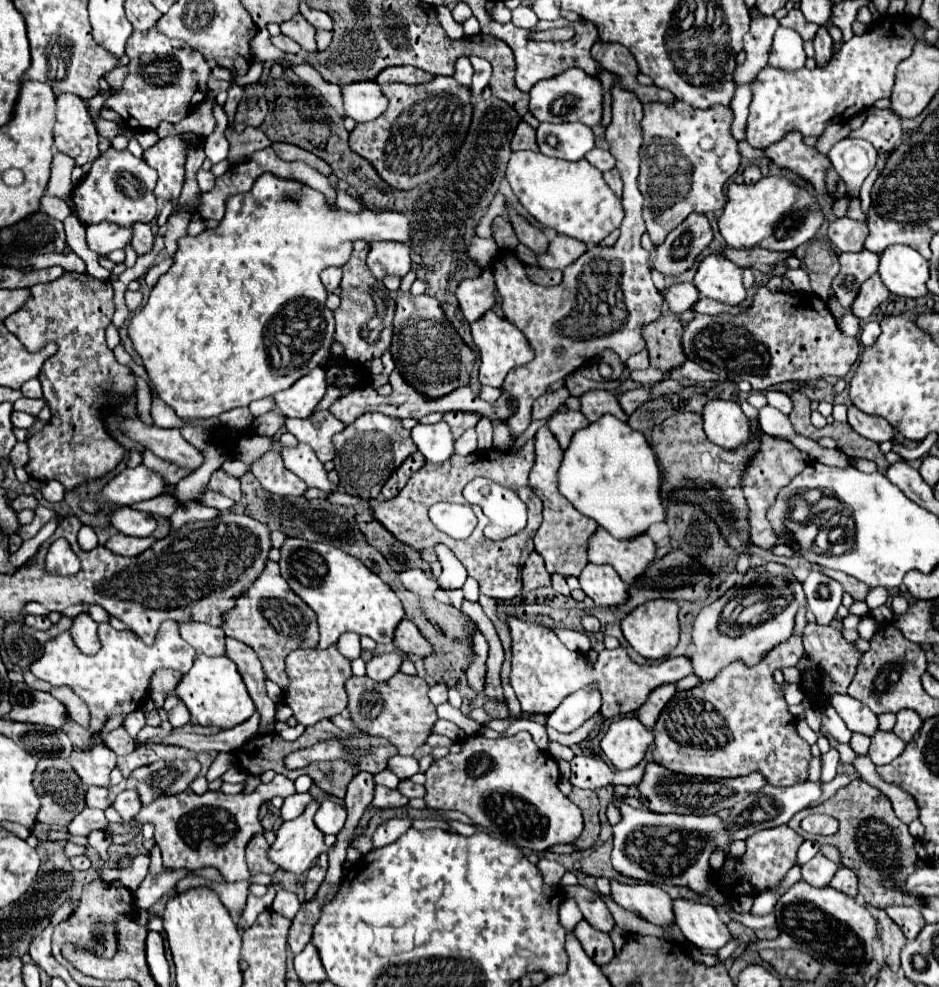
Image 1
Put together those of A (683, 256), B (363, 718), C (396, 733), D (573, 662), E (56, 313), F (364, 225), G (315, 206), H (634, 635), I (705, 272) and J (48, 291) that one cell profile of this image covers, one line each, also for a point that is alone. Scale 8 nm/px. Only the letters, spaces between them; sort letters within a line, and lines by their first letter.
A
B C
D
E J
F G
H
I

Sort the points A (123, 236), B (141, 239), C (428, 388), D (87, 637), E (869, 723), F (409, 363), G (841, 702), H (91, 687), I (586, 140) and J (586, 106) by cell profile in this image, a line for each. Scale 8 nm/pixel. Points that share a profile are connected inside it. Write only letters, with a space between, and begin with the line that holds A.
A
B
C F
D
E G
H
I
J

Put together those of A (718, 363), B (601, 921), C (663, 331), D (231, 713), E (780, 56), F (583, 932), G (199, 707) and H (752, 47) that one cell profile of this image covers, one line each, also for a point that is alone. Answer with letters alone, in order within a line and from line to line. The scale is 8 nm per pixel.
A
B
C
D G
E
F
H

